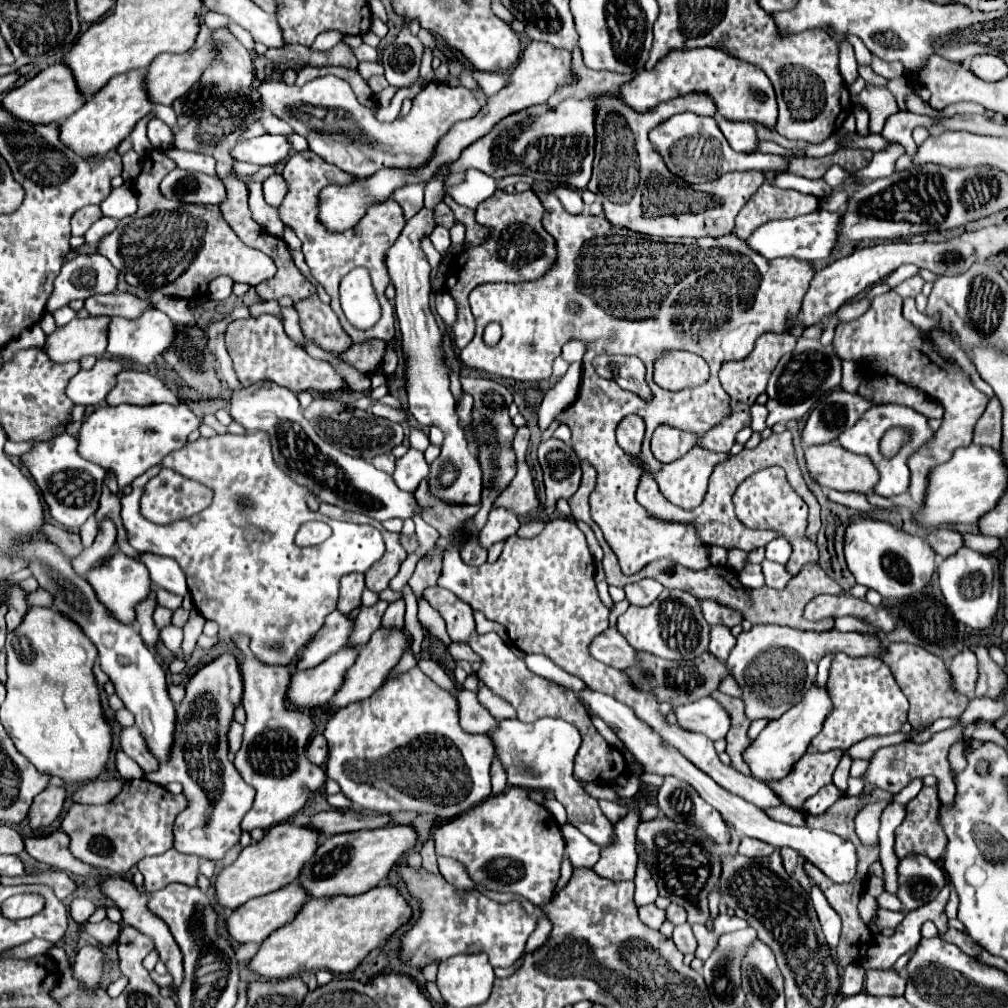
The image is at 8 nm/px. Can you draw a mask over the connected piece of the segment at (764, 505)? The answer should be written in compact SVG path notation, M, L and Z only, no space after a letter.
M779 466L765 468L761 472L755 472L749 476L735 492L733 496L735 504L735 514L737 518L747 526L747 528L759 528L759 530L777 530L781 532L793 546L793 554L787 562L787 570L795 576L799 568L807 562L817 562L819 552L813 540L805 538L805 528L807 528L807 504L803 498L789 486L785 478L785 470Z

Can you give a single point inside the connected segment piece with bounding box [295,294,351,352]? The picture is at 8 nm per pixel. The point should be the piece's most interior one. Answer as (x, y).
(318, 320)

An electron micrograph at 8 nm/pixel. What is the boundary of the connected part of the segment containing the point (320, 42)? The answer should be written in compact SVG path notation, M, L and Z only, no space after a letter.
M329 30L329 32L323 32L315 42L313 42L313 50L323 50L323 52L327 52L327 50L331 50L335 44L339 44L343 40L343 36L341 36L341 32L337 32L337 30Z

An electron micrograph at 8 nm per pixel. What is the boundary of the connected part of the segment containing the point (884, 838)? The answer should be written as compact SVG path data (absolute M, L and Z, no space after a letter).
M889 804L879 818L879 860L885 870L885 890L895 894L897 892L897 864L899 858L893 854L893 838L897 826L905 820L905 806Z

